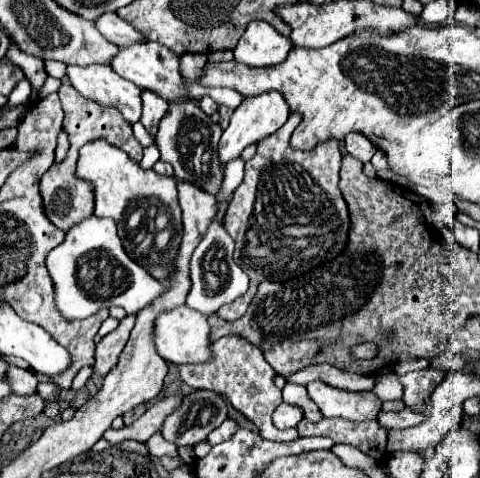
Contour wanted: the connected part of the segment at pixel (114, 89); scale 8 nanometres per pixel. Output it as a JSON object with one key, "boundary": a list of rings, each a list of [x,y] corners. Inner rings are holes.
{"boundary":[[[68,65],[68,79],[72,87],[86,99],[104,107],[116,107],[128,123],[140,121],[140,87],[116,75],[108,65],[72,67]]]}

